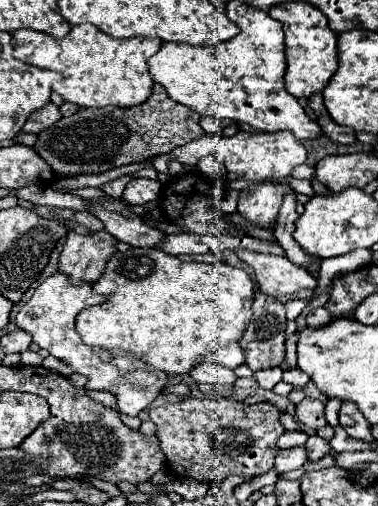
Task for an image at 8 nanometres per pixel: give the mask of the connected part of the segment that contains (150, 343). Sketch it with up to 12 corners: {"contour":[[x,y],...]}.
{"contour":[[159,249],[111,257],[87,345],[175,375],[245,363],[253,281]]}

